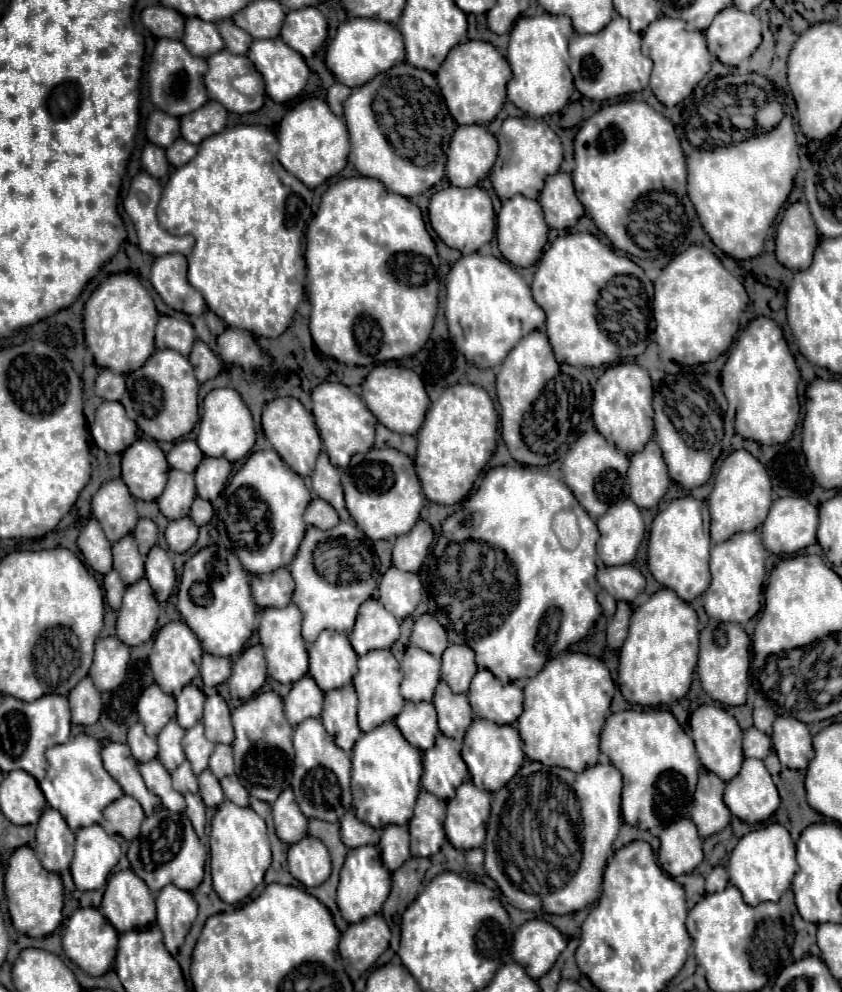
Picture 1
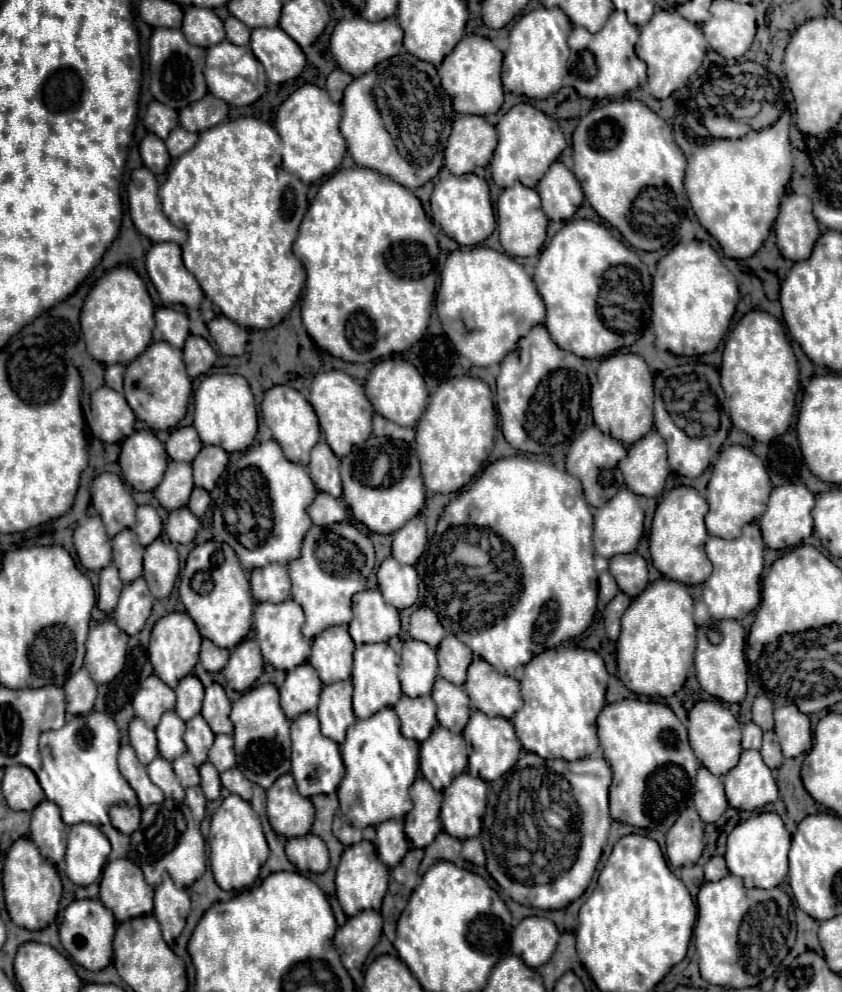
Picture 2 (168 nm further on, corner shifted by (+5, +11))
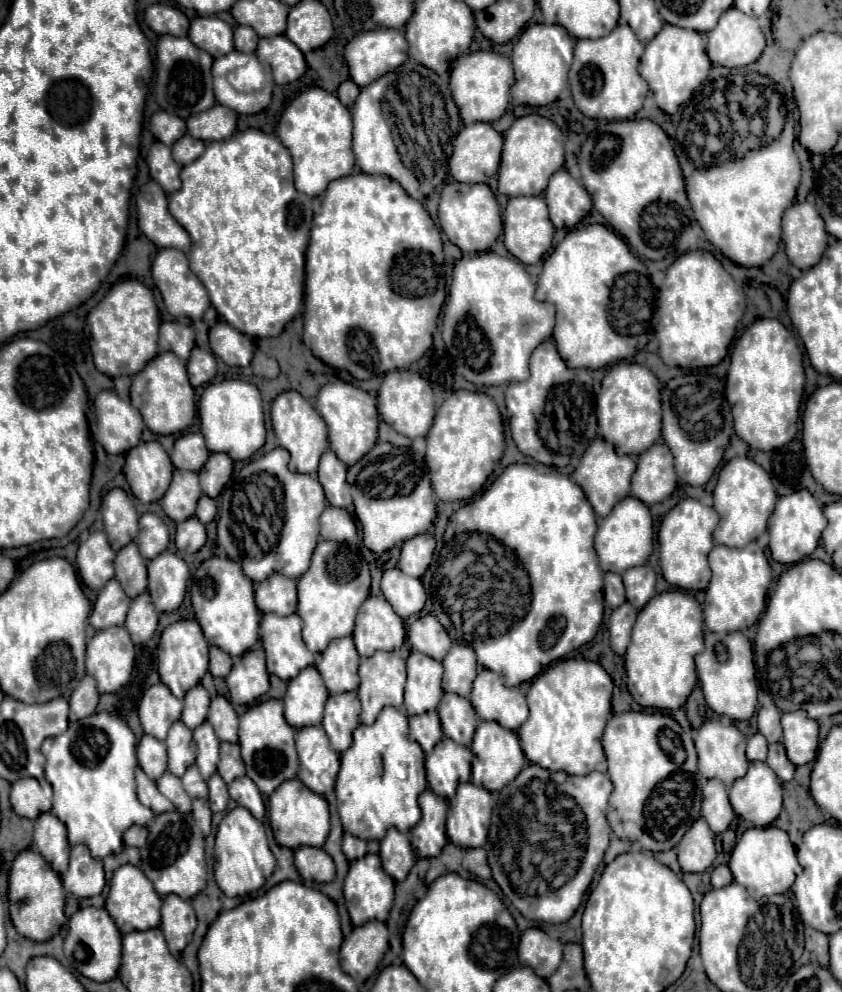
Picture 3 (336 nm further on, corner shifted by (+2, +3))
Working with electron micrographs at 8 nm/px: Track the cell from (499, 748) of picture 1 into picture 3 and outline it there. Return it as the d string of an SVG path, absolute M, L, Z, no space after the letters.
M482 721L476 729L474 741L472 741L472 778L471 781L483 787L488 791L500 791L506 787L516 775L528 765L528 759L524 757L520 749L520 741L514 731L502 729L498 723L488 723Z

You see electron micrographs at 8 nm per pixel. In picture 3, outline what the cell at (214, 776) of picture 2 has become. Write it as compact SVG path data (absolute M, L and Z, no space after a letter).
M212 775L212 779L208 781L210 787L210 807L214 813L224 811L228 805L228 785L224 783L224 779L220 779L220 775Z

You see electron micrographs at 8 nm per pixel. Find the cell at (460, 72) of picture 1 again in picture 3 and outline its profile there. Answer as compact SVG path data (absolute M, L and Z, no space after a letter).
M478 51L456 59L450 73L450 87L462 121L466 125L476 121L484 121L484 123L498 121L508 107L510 87L514 85L514 81L516 79L514 79L514 69L510 59L494 51Z

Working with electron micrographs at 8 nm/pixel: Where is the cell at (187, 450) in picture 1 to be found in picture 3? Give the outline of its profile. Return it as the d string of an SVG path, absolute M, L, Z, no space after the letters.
M184 433L176 439L172 451L172 463L182 471L200 471L208 461L210 451L206 449L202 433Z

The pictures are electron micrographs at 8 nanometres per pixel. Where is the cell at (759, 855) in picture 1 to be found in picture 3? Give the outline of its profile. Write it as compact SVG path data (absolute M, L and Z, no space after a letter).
M750 827L738 839L728 867L734 875L734 881L744 885L746 891L754 899L786 893L792 887L794 879L796 879L796 869L798 869L796 849L794 849L792 841L788 839L788 833L784 833L782 829L776 829L776 827Z

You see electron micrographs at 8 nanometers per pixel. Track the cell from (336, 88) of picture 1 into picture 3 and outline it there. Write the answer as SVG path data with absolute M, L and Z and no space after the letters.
M350 79L344 81L340 87L338 87L338 99L346 105L346 107L352 107L356 97L360 93L360 87L356 87L356 83L352 83Z

